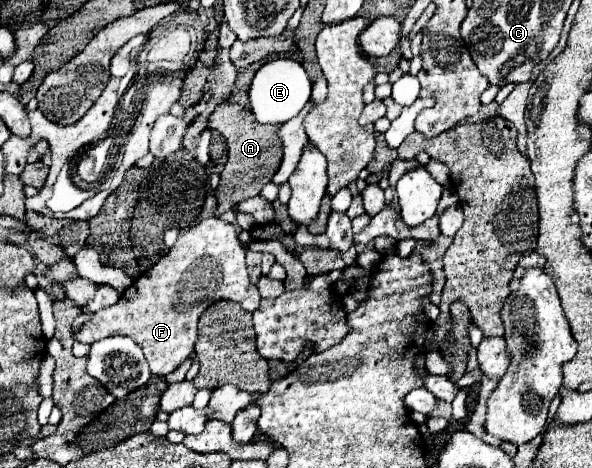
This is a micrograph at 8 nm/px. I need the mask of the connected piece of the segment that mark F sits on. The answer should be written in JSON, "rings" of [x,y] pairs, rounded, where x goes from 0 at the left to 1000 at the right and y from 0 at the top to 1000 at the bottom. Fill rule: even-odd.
{"rings":[[[361,462],[304,500],[284,543],[226,598],[226,637],[220,615],[203,632],[196,654],[162,667],[123,712],[123,720],[132,731],[159,735],[196,714],[216,718],[243,748],[253,795],[260,803],[280,803],[321,765],[331,735],[331,692],[338,671],[372,641],[402,645],[412,662],[429,667],[439,650],[439,628],[419,594],[412,526],[399,504],[395,483]]]}

